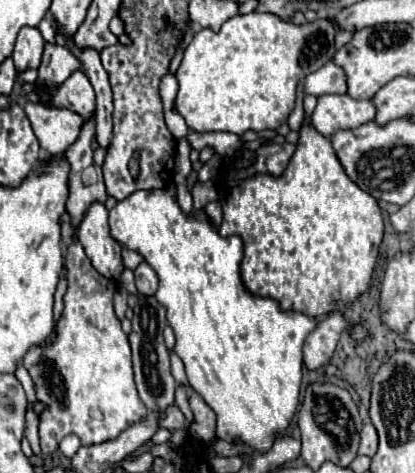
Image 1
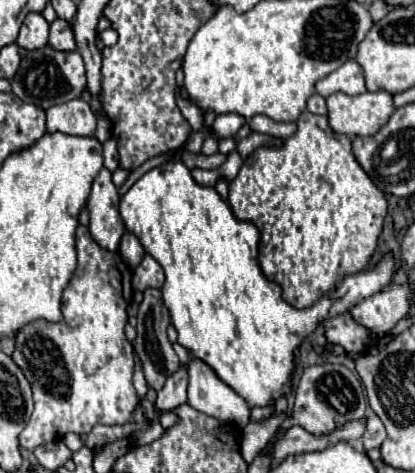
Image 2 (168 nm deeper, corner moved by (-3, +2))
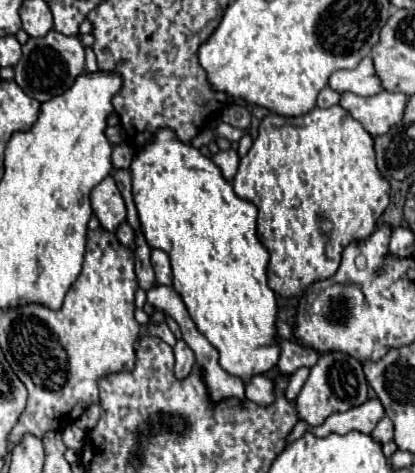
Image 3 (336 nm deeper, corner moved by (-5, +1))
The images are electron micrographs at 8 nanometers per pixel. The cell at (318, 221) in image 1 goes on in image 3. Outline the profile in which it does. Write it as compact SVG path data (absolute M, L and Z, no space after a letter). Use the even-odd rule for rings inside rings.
M340 105L328 107L328 109L316 107L310 113L300 115L300 117L280 117L280 115L264 117L264 121L260 123L260 129L258 129L258 139L254 141L254 145L250 147L246 157L240 159L240 167L238 167L238 173L236 173L234 181L232 181L232 185L234 185L234 193L240 199L250 201L258 209L258 237L260 237L262 245L270 253L268 283L282 297L302 297L304 291L314 281L322 281L322 279L332 277L336 273L338 265L340 265L340 255L342 255L344 247L350 245L352 241L364 241L364 239L368 239L374 233L374 229L378 225L378 219L382 217L382 213L388 207L388 191L390 191L388 181L376 169L376 157L374 157L374 151L372 151L372 137Z

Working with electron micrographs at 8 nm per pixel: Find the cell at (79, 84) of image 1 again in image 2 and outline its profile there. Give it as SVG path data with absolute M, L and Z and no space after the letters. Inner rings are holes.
M46 44L42 50L28 50L20 64L20 72L14 76L12 86L14 86L12 92L20 100L32 102L44 110L48 110L54 104L80 98L82 90L86 88L86 72L84 72L82 56L76 50L72 52L54 50L50 44Z

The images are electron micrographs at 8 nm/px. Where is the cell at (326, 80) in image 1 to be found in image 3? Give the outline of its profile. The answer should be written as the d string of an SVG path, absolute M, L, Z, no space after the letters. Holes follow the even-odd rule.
M364 57L358 63L358 67L350 69L350 71L334 71L330 75L328 87L334 89L334 91L338 91L338 93L350 91L350 93L360 95L360 97L376 95L376 93L382 91L380 79L374 73L374 65L372 65L370 57Z

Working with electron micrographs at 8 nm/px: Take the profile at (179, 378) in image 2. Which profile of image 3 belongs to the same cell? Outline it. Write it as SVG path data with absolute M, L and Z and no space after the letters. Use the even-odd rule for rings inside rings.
M182 339L174 347L174 357L176 357L176 365L174 365L176 379L186 379L194 369L194 353Z

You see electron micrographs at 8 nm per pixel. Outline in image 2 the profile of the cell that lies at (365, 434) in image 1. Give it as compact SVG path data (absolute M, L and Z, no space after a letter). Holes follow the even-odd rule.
M372 416L366 420L366 432L364 432L362 440L364 440L366 450L380 448L380 444L386 440L386 430L384 430L384 424L378 416Z

